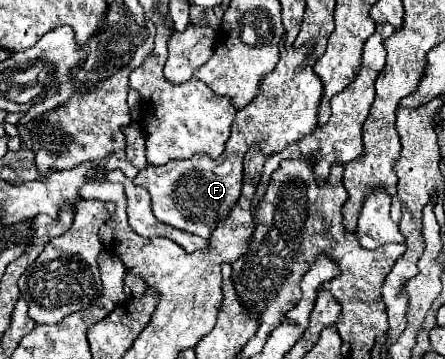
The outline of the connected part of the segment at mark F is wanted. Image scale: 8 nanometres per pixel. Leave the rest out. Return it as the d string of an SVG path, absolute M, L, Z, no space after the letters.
M308 43L304 49L284 49L284 45L280 47L280 61L276 63L274 71L264 77L260 97L236 113L232 135L218 159L210 159L208 155L198 153L192 159L168 161L160 167L148 165L146 169L138 171L134 181L148 189L152 197L152 211L158 221L210 239L212 229L216 229L216 225L230 215L240 197L244 153L252 145L258 145L260 151L270 157L280 153L284 147L298 143L302 137L312 135L316 129L316 103L322 97L322 81L312 69L314 59L310 57L310 51L312 43Z

